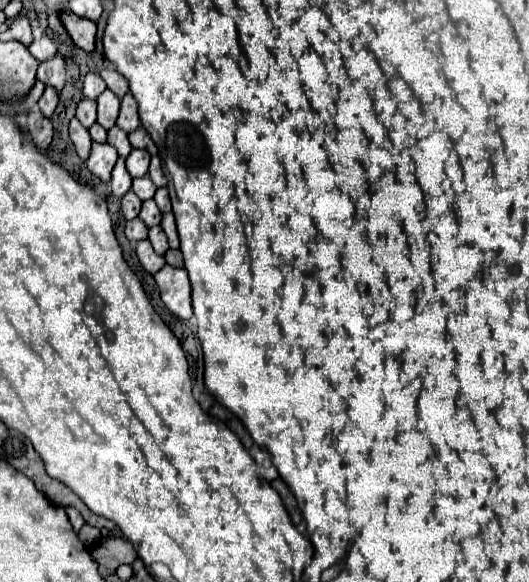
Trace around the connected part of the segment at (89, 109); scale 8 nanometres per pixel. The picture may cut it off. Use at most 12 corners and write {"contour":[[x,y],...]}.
{"contour":[[82,98],[76,118],[84,128],[96,122],[96,100]]}

